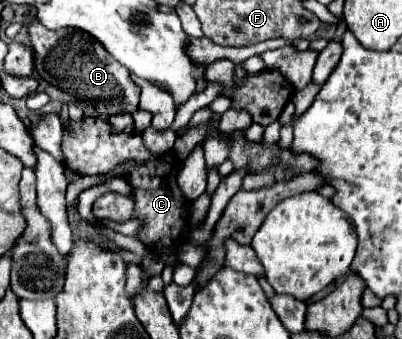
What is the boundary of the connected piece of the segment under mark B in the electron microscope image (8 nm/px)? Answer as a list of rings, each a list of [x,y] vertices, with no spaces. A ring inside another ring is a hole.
[[[33,20],[27,30],[31,38],[31,48],[35,52],[35,68],[39,76],[59,90],[81,98],[77,100],[77,104],[81,104],[83,110],[89,110],[89,116],[109,120],[117,114],[133,114],[139,108],[141,88],[129,76],[129,70],[117,64],[117,60],[113,60],[113,56],[105,52],[99,40],[93,40],[93,36],[89,36],[87,32],[75,28],[47,30],[39,20]]]

